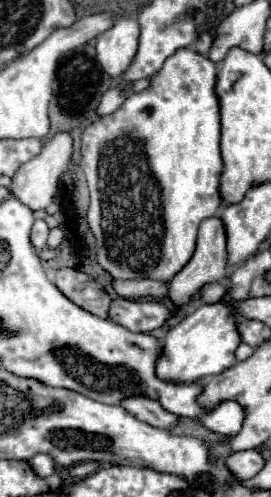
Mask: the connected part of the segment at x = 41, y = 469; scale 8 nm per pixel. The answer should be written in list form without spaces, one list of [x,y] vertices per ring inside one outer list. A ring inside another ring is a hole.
[[[36,454],[32,460],[30,460],[30,466],[34,468],[34,472],[42,478],[50,476],[54,470],[56,470],[56,462],[52,460],[52,456],[48,454]]]

